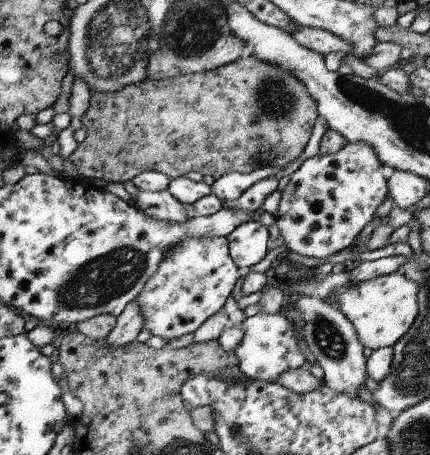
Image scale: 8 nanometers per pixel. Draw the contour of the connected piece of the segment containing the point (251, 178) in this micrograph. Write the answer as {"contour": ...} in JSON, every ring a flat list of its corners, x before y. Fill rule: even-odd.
{"contour":[[267,165,258,167,249,174,227,172,215,178,210,184,211,194,220,201,237,200,237,197,258,180,274,176,285,166]]}

